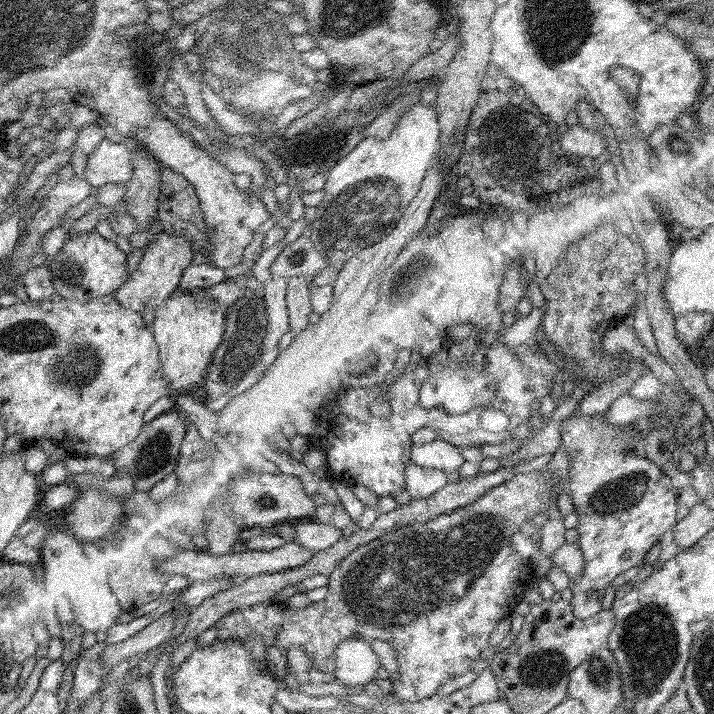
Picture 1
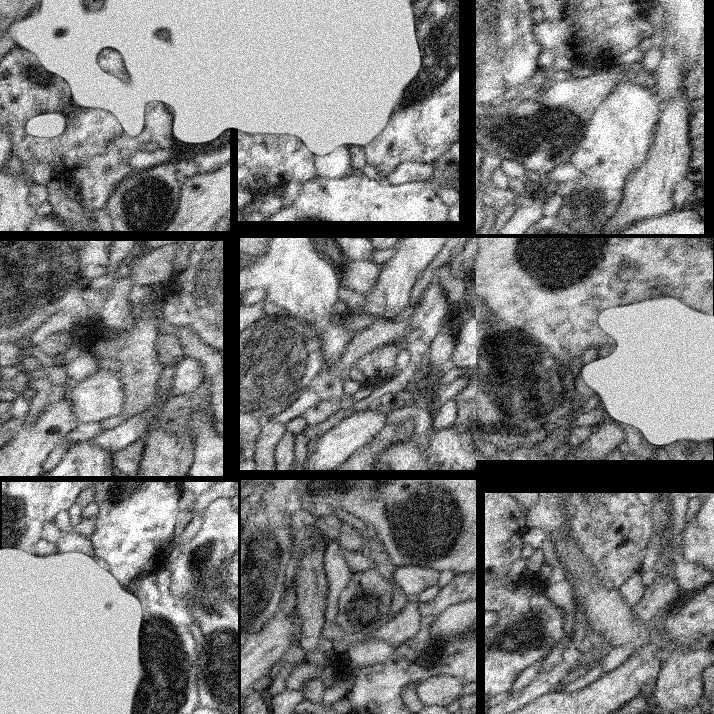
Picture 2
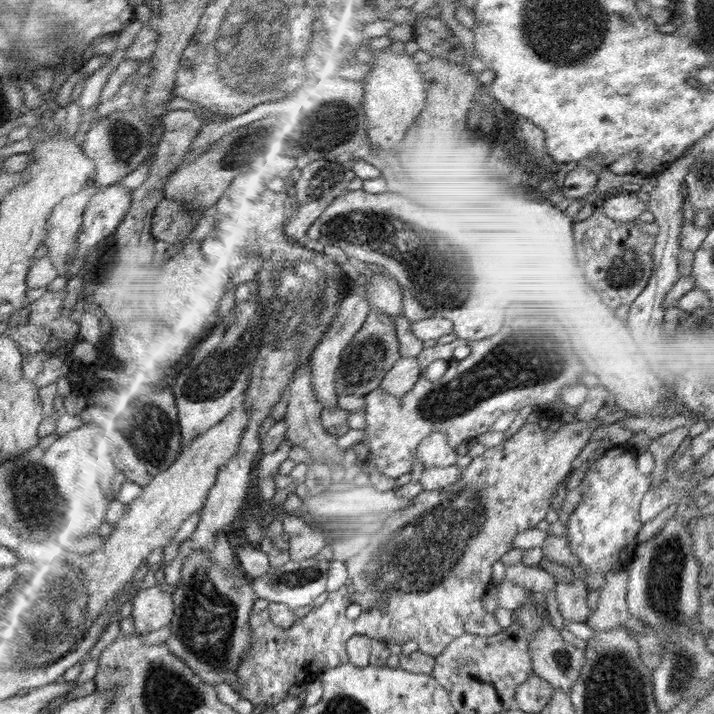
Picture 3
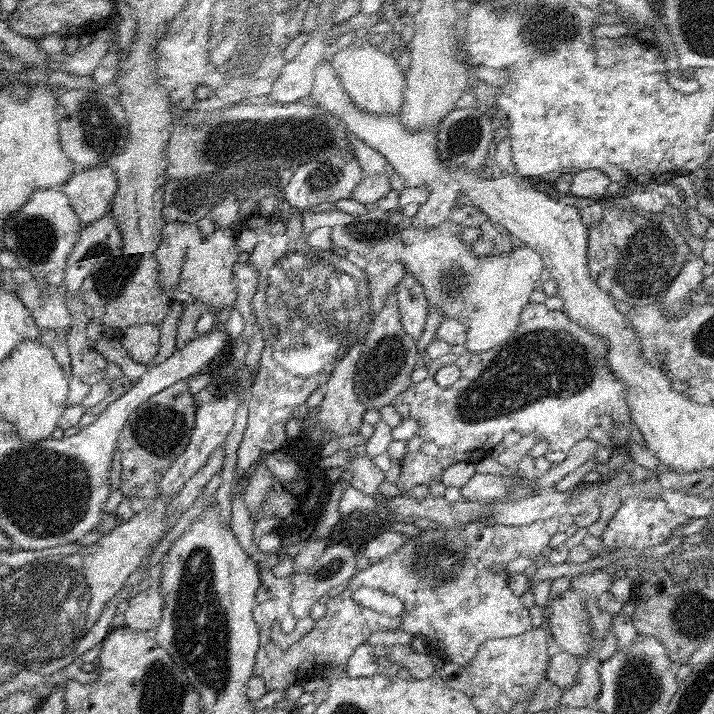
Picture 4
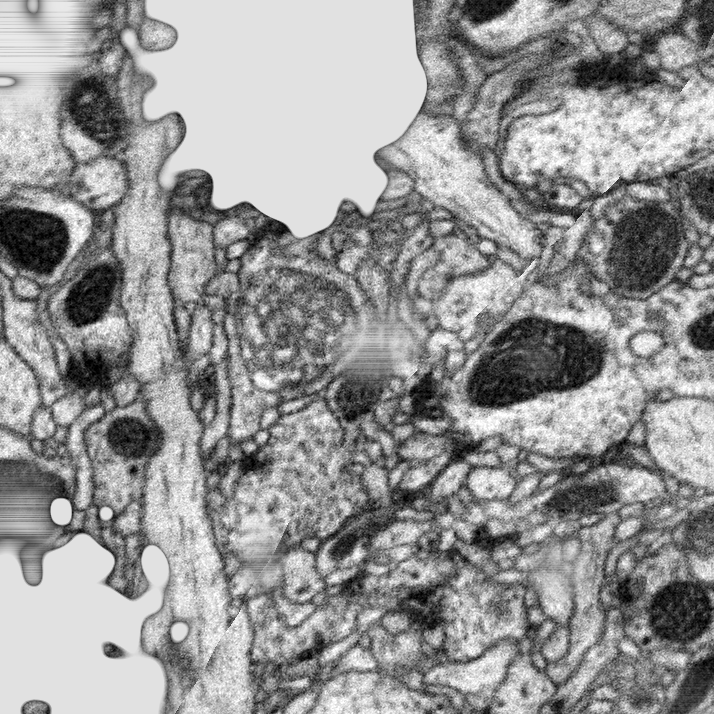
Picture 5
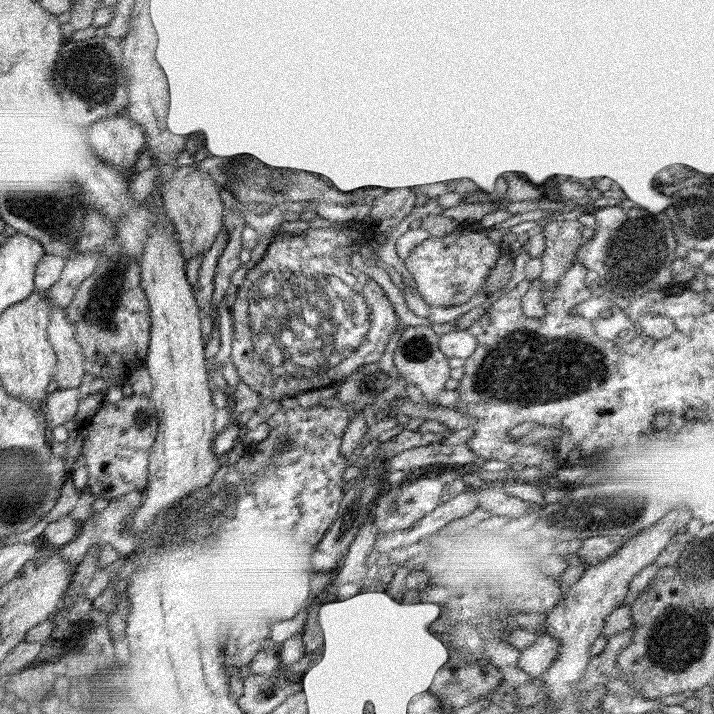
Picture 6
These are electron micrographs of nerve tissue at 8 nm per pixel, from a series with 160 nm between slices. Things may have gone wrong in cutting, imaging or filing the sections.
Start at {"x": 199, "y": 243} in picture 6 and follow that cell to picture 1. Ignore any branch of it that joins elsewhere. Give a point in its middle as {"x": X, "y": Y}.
{"x": 189, "y": 331}

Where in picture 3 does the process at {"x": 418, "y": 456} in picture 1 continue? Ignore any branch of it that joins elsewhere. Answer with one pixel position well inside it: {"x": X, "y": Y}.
{"x": 434, "y": 452}

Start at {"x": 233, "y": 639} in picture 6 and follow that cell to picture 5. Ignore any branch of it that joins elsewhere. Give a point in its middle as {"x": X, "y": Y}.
{"x": 440, "y": 586}

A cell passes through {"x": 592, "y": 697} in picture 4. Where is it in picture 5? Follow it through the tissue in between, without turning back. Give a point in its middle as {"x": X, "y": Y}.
{"x": 588, "y": 622}

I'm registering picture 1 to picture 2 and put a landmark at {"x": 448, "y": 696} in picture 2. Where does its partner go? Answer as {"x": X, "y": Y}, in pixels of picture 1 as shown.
{"x": 449, "y": 470}

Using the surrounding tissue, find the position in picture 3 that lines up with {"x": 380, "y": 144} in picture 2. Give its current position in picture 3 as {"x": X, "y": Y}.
{"x": 400, "y": 630}

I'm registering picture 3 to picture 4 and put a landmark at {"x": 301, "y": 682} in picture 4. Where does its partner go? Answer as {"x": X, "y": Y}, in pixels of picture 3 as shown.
{"x": 305, "y": 679}

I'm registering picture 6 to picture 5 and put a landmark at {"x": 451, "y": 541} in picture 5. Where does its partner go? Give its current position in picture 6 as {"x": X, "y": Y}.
{"x": 424, "y": 550}

